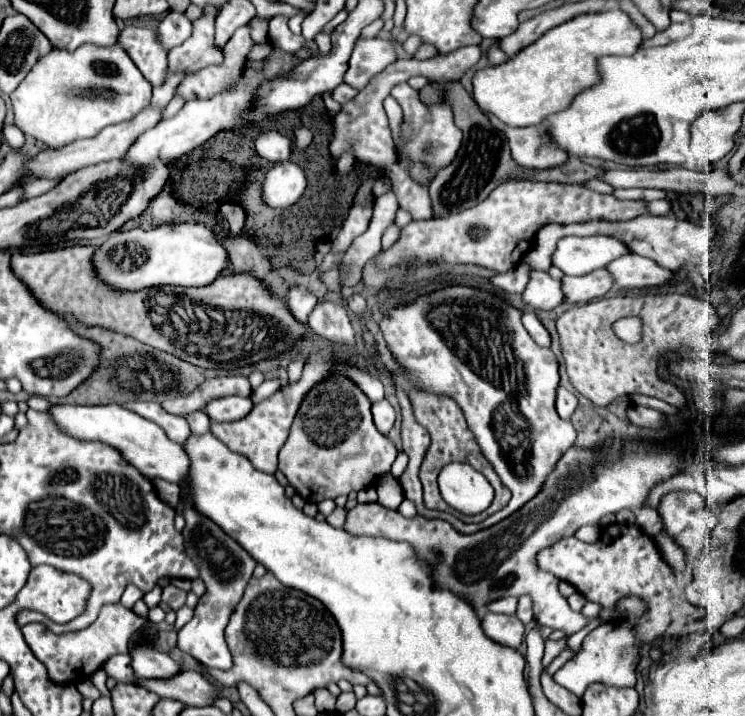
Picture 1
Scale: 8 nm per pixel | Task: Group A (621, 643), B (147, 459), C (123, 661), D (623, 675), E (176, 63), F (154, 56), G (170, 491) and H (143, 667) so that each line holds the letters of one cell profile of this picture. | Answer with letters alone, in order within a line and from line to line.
A D
B
C
E
F
G
H

